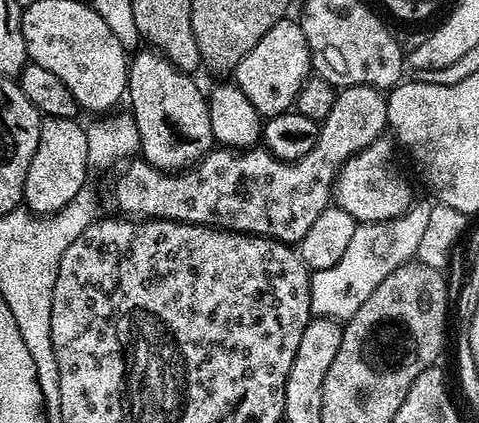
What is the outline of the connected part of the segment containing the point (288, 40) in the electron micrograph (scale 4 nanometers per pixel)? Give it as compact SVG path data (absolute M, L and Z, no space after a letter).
M287 17L272 25L272 29L268 29L268 33L264 33L264 37L260 37L252 49L248 49L244 61L240 61L240 65L232 72L233 82L237 83L244 97L256 105L259 115L263 117L291 110L304 81L312 74L304 29L301 22L294 20L293 23L292 19Z

